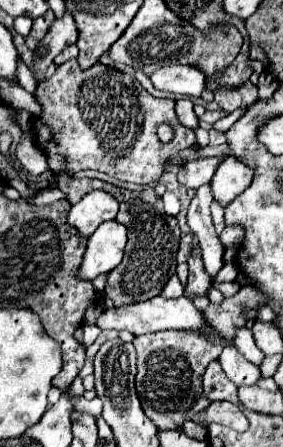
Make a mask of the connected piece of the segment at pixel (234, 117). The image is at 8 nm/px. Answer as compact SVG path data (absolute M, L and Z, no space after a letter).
M243 105L227 116L221 118L213 125L213 129L225 133L240 118L240 115L248 109L248 107L250 106Z

